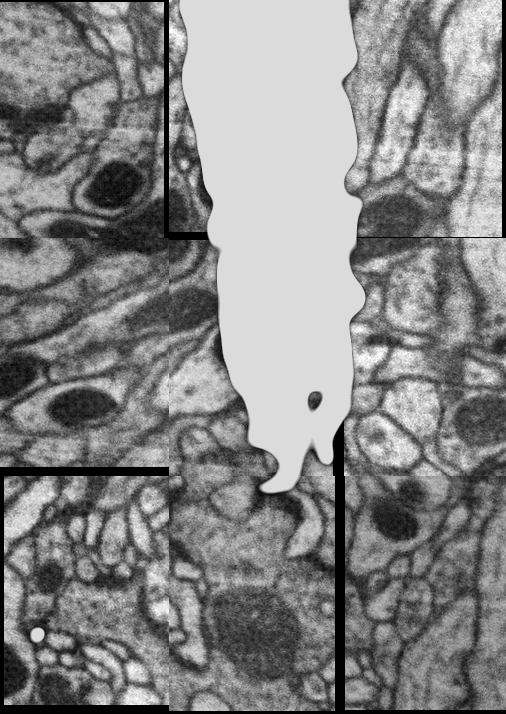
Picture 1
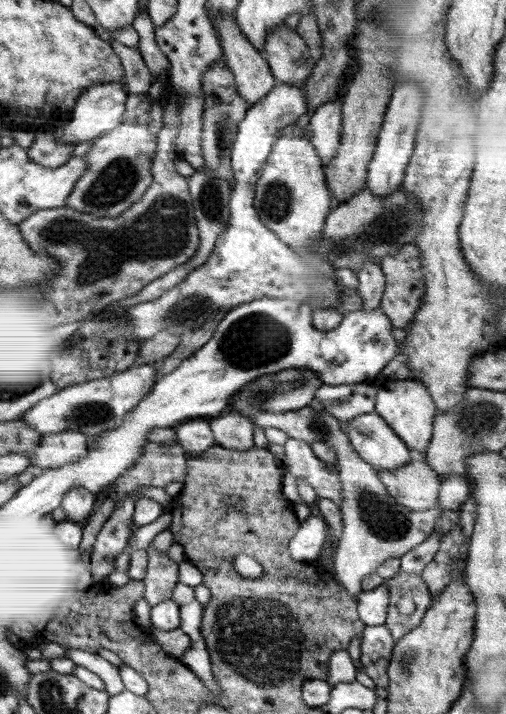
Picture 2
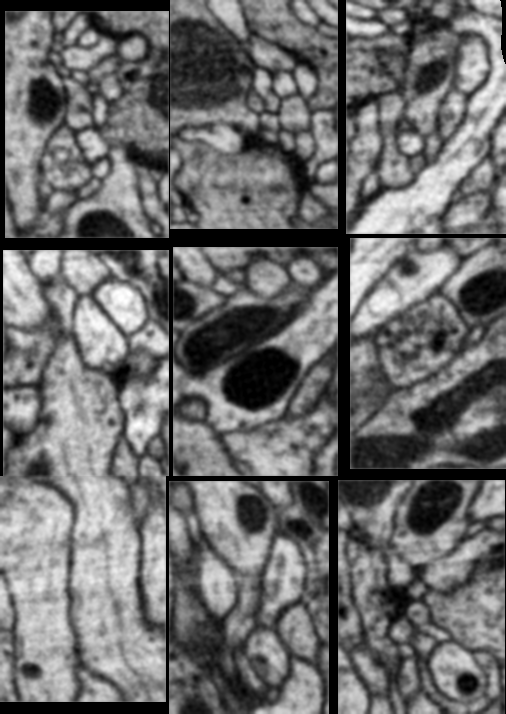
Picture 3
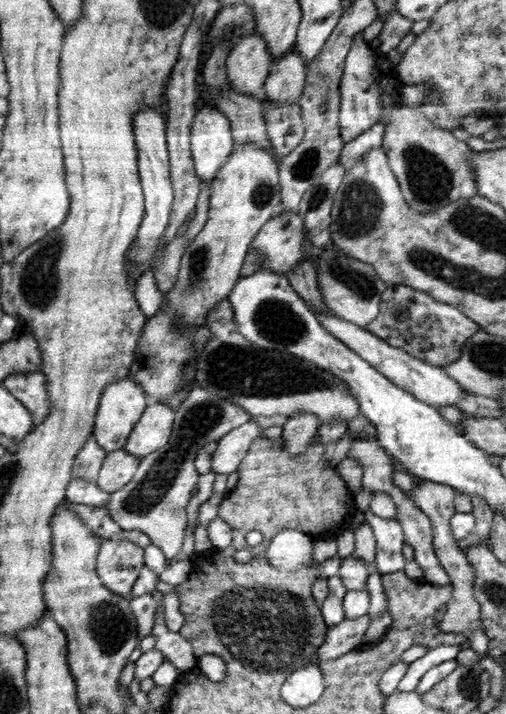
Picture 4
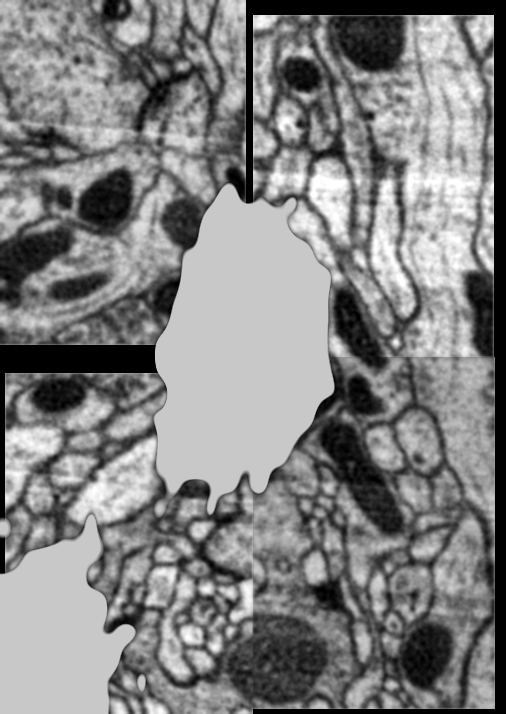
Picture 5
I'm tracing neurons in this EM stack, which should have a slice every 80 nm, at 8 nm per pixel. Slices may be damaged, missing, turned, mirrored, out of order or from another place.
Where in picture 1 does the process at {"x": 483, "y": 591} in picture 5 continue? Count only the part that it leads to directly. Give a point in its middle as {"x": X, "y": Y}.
{"x": 431, "y": 684}

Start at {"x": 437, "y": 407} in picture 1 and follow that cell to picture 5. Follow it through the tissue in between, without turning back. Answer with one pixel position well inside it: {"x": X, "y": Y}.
{"x": 417, "y": 433}

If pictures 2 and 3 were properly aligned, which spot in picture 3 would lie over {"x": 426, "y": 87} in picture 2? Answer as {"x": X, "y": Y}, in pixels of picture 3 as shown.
{"x": 136, "y": 639}

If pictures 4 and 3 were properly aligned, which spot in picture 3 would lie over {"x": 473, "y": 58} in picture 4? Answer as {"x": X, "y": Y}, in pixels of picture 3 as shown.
{"x": 497, "y": 597}

